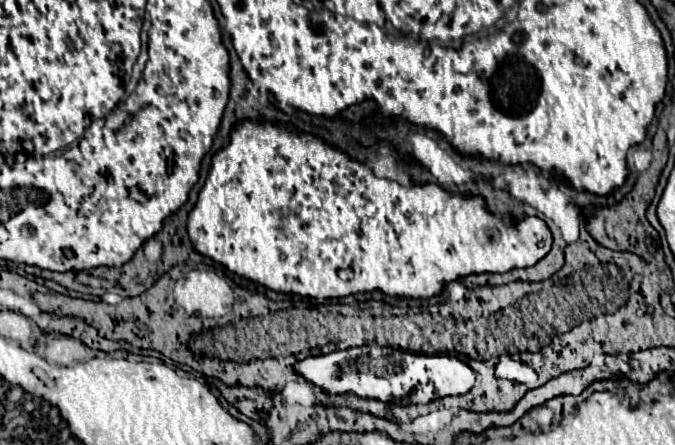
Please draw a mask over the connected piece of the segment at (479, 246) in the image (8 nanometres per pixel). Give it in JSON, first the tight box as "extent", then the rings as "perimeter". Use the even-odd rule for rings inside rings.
{"extent":[187,122,551,303],"perimeter":[[[241,122],[233,132],[229,146],[225,146],[221,152],[213,156],[211,172],[205,180],[205,186],[199,192],[199,200],[189,214],[187,220],[187,232],[197,248],[197,252],[213,258],[215,262],[221,262],[227,266],[231,272],[237,272],[239,276],[245,276],[253,282],[259,282],[271,290],[277,292],[293,292],[301,297],[316,300],[323,303],[329,298],[341,298],[347,294],[355,292],[371,292],[371,290],[383,290],[385,294],[391,296],[403,296],[403,298],[429,298],[435,296],[443,290],[443,286],[451,280],[457,280],[459,276],[467,274],[479,274],[479,272],[507,272],[513,268],[527,268],[533,266],[537,260],[541,260],[549,248],[551,248],[551,232],[547,224],[539,218],[525,218],[519,224],[505,226],[497,216],[489,214],[485,210],[485,204],[481,198],[465,198],[461,194],[449,194],[443,188],[429,184],[429,186],[399,186],[391,180],[385,178],[375,178],[373,172],[359,162],[351,162],[343,152],[329,148],[323,144],[323,140],[311,138],[311,136],[301,136],[297,134],[291,126],[271,126],[271,124],[261,124],[261,122]],[[351,268],[353,276],[347,280],[339,278],[339,270]]]}

